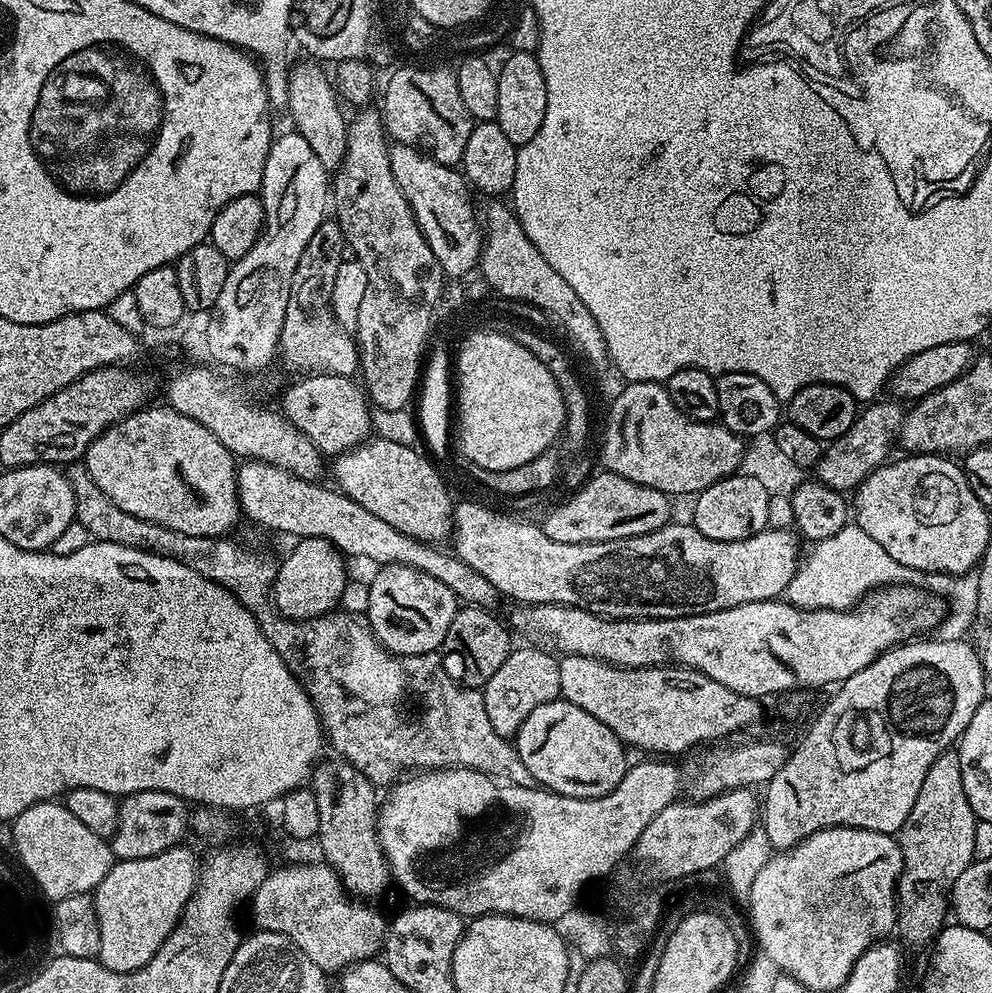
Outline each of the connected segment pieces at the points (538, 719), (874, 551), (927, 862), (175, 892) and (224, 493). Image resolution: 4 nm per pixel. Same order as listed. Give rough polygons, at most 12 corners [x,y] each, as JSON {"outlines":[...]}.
{"outlines":[[[557,698],[530,710],[514,743],[539,787],[610,794],[625,745]],[[851,531],[807,549],[788,583],[795,608],[851,609],[922,574]],[[959,751],[938,754],[898,833],[896,932],[933,943],[976,859]],[[185,846],[119,860],[94,890],[99,963],[137,972],[196,891]],[[145,406],[86,450],[94,486],[178,534],[242,520],[237,457]]]}

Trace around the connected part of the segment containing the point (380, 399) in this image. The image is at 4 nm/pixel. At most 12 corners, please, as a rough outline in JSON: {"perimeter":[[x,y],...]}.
{"perimeter":[[381,113],[348,120],[330,196],[369,283],[363,391],[405,411],[446,277]]}

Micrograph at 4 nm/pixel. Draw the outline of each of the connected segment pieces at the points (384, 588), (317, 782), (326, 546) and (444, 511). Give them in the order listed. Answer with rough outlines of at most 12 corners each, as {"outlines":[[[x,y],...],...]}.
{"outlines":[[[405,564],[375,569],[366,623],[393,656],[436,652],[455,594]],[[351,764],[310,777],[323,861],[349,895],[390,888],[377,789]],[[301,537],[277,567],[273,607],[289,620],[335,611],[343,555]],[[369,438],[339,491],[415,540],[452,536],[454,499],[410,445]]]}

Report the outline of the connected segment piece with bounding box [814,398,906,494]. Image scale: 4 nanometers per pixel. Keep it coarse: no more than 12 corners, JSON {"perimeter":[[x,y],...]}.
{"perimeter":[[880,398],[823,445],[814,476],[855,493],[889,459],[906,408]]}

